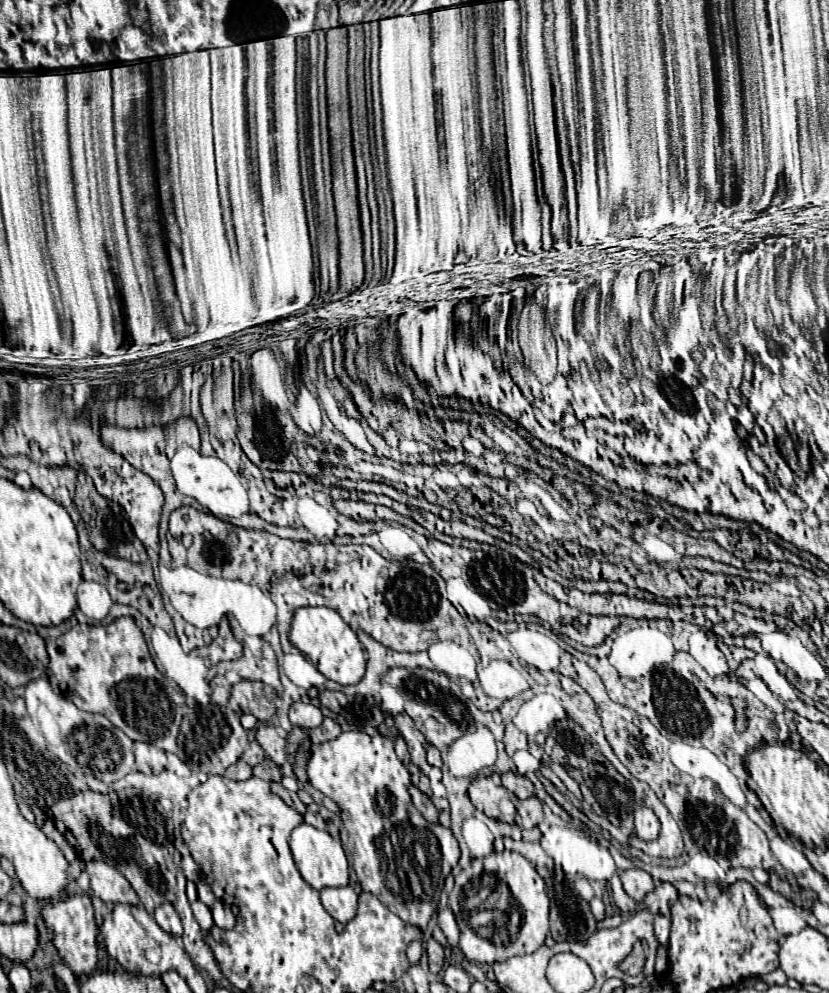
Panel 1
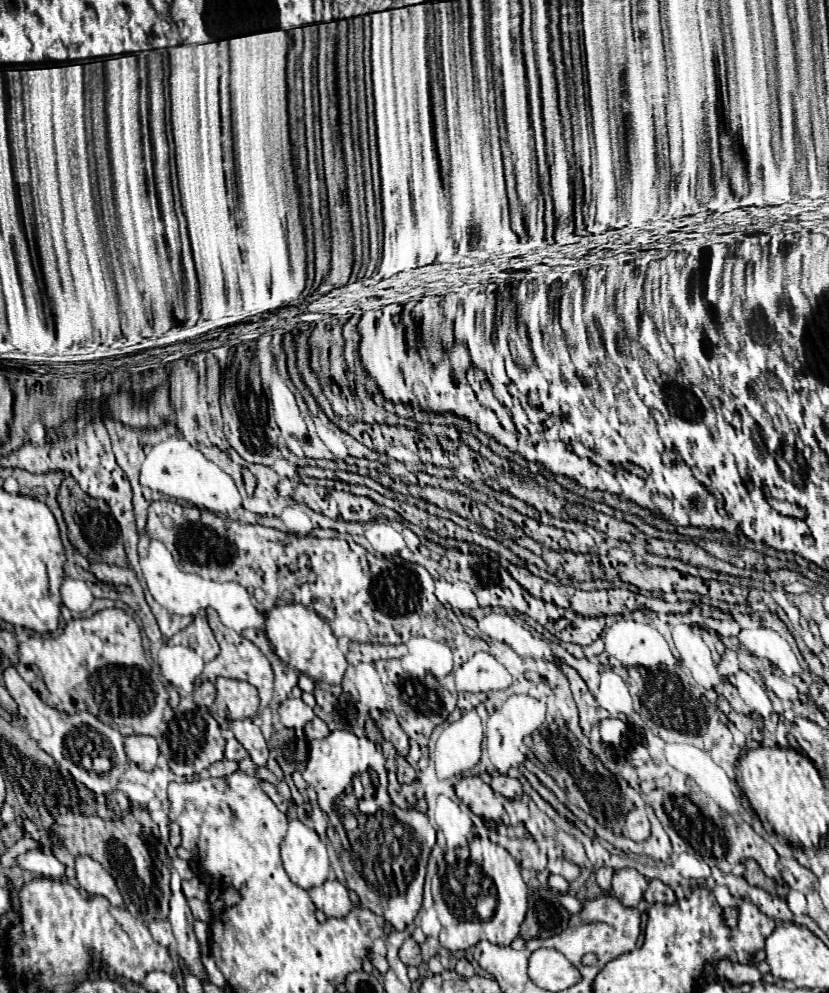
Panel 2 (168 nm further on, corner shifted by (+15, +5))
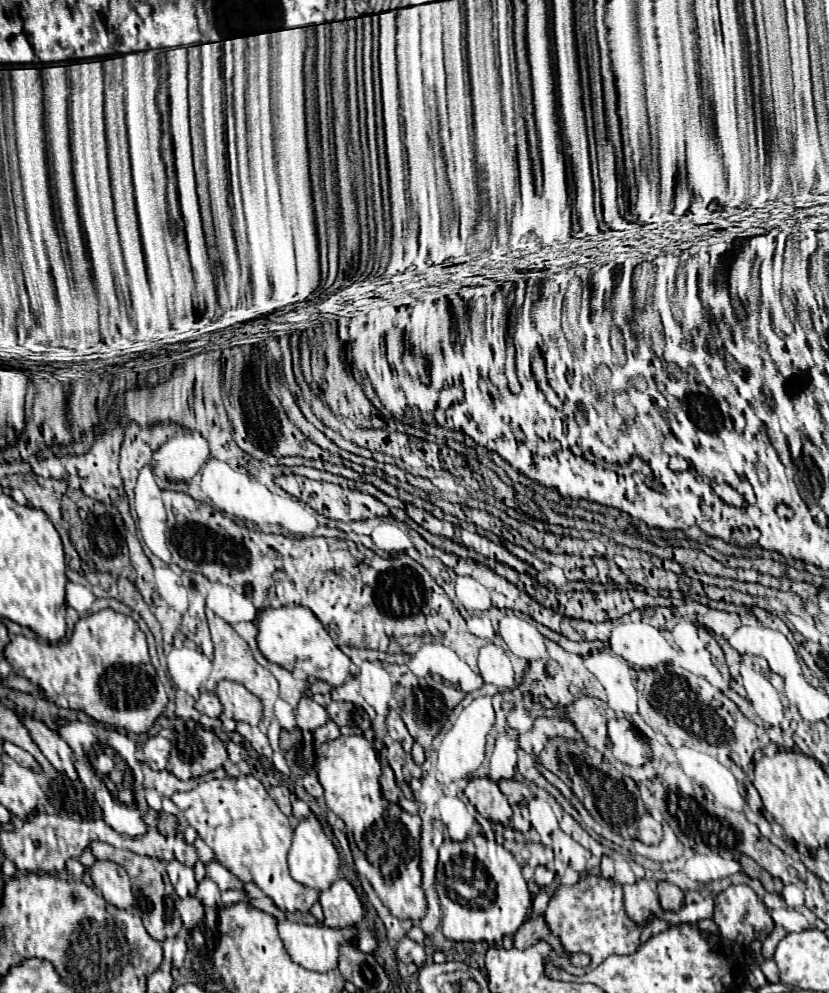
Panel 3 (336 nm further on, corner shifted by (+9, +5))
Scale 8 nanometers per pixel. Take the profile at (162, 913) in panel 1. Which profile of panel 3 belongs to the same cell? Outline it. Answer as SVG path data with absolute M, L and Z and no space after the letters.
M174 936L174 938L166 938L162 942L164 948L164 958L172 960L172 966L182 966L186 954L188 954L188 946L184 936Z

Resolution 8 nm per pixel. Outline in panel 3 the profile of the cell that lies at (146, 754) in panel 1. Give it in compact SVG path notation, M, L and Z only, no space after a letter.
M150 736L144 744L144 762L154 770L164 770L170 754L170 742L162 736Z

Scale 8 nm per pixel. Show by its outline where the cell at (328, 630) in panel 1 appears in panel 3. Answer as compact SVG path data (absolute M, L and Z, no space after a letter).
M294 606L294 608L266 608L258 612L258 648L270 660L280 664L286 670L300 668L310 678L324 680L330 686L340 686L350 674L350 658L336 646L330 638L324 624L310 612L310 608Z

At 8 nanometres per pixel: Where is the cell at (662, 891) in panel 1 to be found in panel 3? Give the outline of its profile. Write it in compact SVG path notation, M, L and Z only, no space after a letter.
M658 882L658 896L660 896L660 906L664 910L678 910L684 902L682 890L670 882Z

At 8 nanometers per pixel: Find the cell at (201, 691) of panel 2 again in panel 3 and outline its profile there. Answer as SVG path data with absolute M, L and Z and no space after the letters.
M202 692L196 702L196 710L210 718L218 718L222 714L222 704L214 692Z

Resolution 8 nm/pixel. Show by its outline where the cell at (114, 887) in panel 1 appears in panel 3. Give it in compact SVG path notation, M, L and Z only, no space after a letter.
M96 860L88 872L92 876L96 890L102 892L106 902L114 904L116 908L130 908L132 906L134 896L130 890L130 878L124 868L120 868L114 862Z

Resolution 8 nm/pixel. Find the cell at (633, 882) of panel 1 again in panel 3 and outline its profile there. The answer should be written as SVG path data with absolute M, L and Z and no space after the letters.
M636 880L634 884L624 886L624 904L628 916L636 924L648 922L654 914L662 910L658 902L658 894L652 890L652 886L646 880Z

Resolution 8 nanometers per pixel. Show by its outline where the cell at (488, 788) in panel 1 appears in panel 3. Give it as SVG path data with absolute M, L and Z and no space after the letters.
M472 778L464 790L470 804L488 820L500 822L504 826L510 824L512 808L506 796L500 792L498 784L490 778Z

